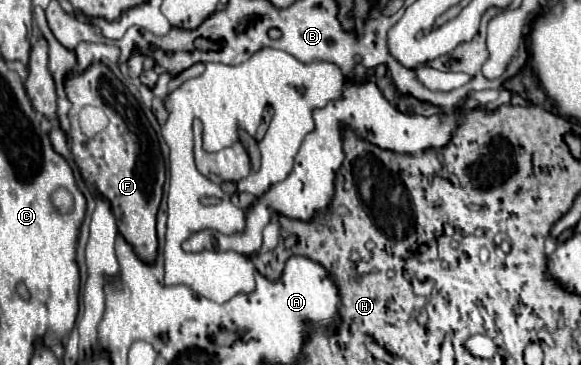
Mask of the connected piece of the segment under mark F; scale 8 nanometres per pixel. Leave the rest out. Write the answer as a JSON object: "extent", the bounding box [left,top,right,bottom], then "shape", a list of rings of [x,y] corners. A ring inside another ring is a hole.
{"extent":[66,64,166,264],"shape":[[[92,64],[86,72],[72,74],[66,80],[66,94],[72,102],[68,112],[72,124],[70,148],[84,182],[110,202],[118,222],[118,232],[128,244],[134,244],[134,252],[138,252],[142,260],[154,264],[158,256],[156,214],[162,202],[162,186],[166,182],[166,166],[154,128],[130,90],[104,64]],[[84,106],[102,108],[110,120],[106,130],[94,138],[86,138],[78,124],[78,114]]]}

